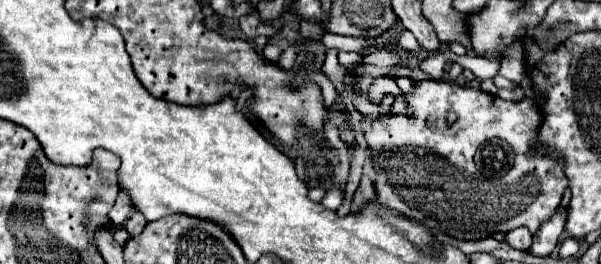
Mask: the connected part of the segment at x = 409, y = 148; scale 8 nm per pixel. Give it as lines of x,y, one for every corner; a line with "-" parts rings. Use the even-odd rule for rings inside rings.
445,80
417,82
417,90
405,98
411,104
411,114
389,112
385,120
361,124
369,148
375,150
375,190
381,204
423,224
431,232
443,232
459,240
479,240
519,226
527,226
533,234
559,210
567,188
563,162
555,156
531,154
529,150
541,124
533,100
507,102
-
449,112
457,114
451,126
447,124
-
489,138
507,140
515,150
515,164
507,176
495,180
495,186
479,186
481,172
473,164
473,154
-
523,178
531,178
539,186
515,186

